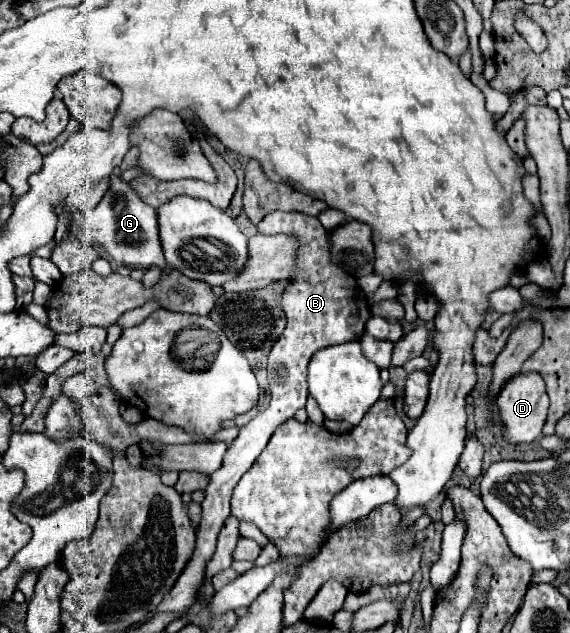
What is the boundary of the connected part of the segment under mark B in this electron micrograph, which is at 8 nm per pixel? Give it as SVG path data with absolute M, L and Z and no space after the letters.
M272 212L268 214L258 226L260 234L290 234L298 240L298 254L296 254L296 268L290 276L290 282L286 290L282 292L282 308L286 314L286 328L278 336L276 344L272 346L268 354L268 380L270 380L270 392L272 400L270 406L260 412L254 420L250 420L244 428L240 428L238 436L230 442L228 452L224 454L222 466L210 474L208 488L204 490L204 502L202 502L202 522L198 526L198 538L196 538L196 550L192 560L186 564L184 572L176 580L174 588L164 596L156 612L180 612L186 614L192 606L194 594L202 582L202 574L206 568L206 562L212 558L216 550L216 538L220 528L224 526L224 520L230 516L230 496L238 480L252 468L260 452L266 448L268 440L272 438L274 430L288 418L294 416L298 408L306 406L308 398L308 362L316 350L344 344L344 342L356 342L362 338L366 322L372 318L368 298L364 292L360 292L360 286L356 278L348 276L342 268L336 268L336 264L330 262L328 254L328 232L318 222L318 218L304 216L300 212Z

